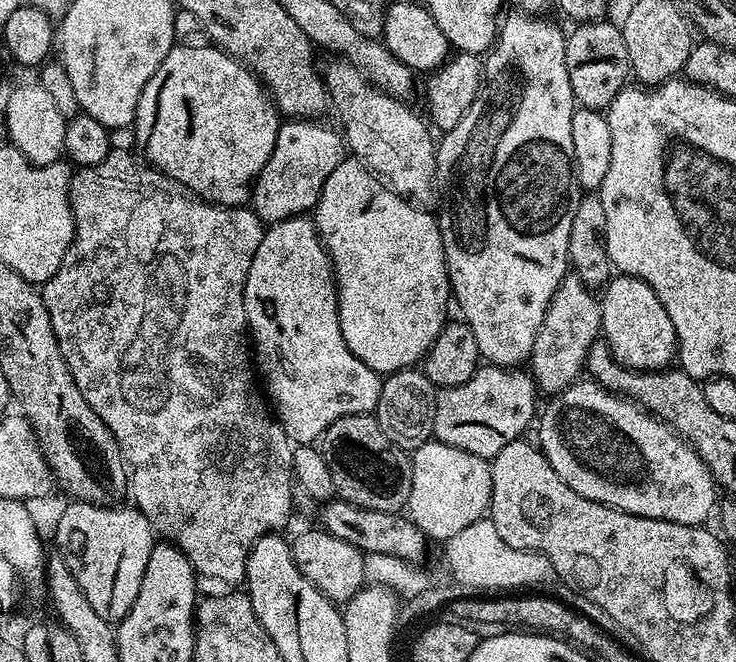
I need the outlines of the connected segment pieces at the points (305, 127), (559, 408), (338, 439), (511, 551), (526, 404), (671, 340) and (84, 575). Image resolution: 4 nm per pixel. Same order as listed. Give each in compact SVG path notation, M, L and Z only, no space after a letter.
M288 118L281 123L274 150L256 175L250 197L252 211L265 225L311 213L322 194L322 186L326 186L326 178L346 158L345 137L320 123L324 122L316 118Z
M591 378L577 380L575 384L565 388L563 392L555 393L549 400L552 401L545 408L543 405L542 411L538 416L538 424L540 420L540 440L538 439L538 447L544 453L544 457L550 462L550 466L554 466L558 478L562 478L562 482L566 486L570 486L570 490L582 494L582 498L590 498L599 504L608 504L612 508L617 508L618 510L629 512L642 518L654 518L655 520L665 520L666 522L700 526L705 523L704 519L711 512L713 515L714 509L718 504L718 495L716 496L718 485L716 479L710 474L710 470L706 466L704 459L690 447L687 440L684 440L671 426L665 424L664 421L656 419L652 413L647 412L645 408L640 407L639 404L636 404L632 400L618 396L615 392L607 392L602 385L596 383Z
M375 415L338 418L323 432L322 451L339 499L366 510L383 512L400 512L407 505L412 481L409 453L390 442Z
M485 518L466 526L454 538L443 541L444 564L448 572L468 590L496 588L492 590L536 590L539 584L553 583L554 573L551 562L540 552L523 552L514 546L506 546L494 530L494 522Z
M481 366L476 369L470 382L439 389L434 406L432 436L446 446L458 446L486 461L491 461L502 446L510 446L510 442L521 439L528 423L531 420L533 423L537 415L538 389L531 375L520 371L524 370L519 367Z
M623 274L613 275L603 285L599 301L602 336L618 362L628 368L654 372L669 367L677 359L674 322L670 322L666 306L658 302L658 294L654 294L644 280Z
M68 502L56 520L55 551L70 566L70 574L78 578L90 607L103 620L119 622L138 598L138 586L142 586L142 574L146 574L146 562L150 562L154 547L154 531L139 508L112 507Z

